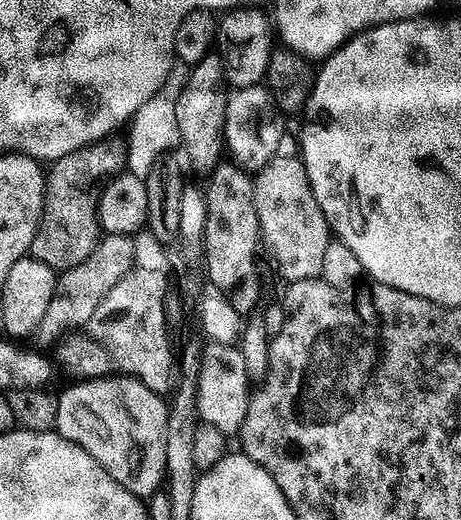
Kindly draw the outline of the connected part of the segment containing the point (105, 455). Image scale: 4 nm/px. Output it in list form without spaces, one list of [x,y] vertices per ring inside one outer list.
[[[111,375],[70,383],[63,393],[57,394],[58,410],[54,429],[64,439],[87,449],[128,491],[137,497],[149,499],[159,492],[161,481],[166,477],[166,444],[168,443],[168,401],[165,396],[140,383],[137,377]]]

